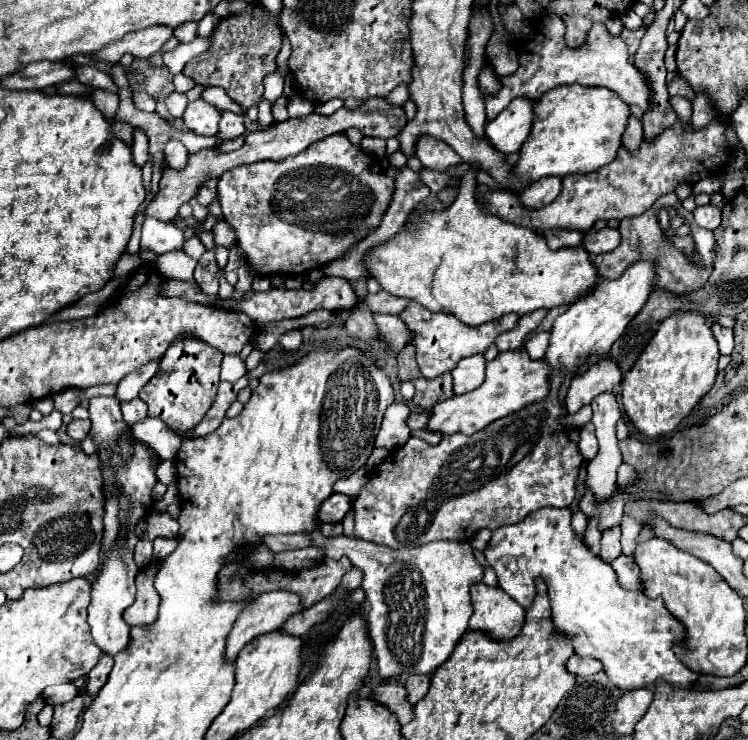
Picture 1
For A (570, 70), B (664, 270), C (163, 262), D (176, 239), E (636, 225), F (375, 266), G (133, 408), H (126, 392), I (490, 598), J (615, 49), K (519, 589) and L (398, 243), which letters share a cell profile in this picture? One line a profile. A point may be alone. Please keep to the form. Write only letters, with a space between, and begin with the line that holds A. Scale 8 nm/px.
A J
B E
C
D
F L
G
H
I
K

